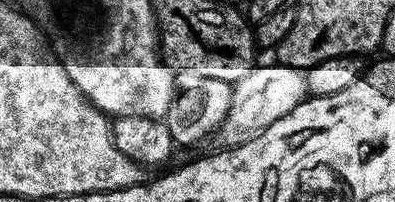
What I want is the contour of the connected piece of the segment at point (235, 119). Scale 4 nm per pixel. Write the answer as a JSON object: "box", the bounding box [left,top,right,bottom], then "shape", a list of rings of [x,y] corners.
{"box":[216,65,308,148],"shape":[[[254,65],[241,80],[233,83],[232,104],[228,108],[228,116],[224,116],[222,126],[216,131],[217,137],[222,137],[221,145],[229,148],[239,146],[264,132],[268,124],[276,124],[280,116],[288,116],[292,108],[305,102],[308,97],[306,75],[301,70],[291,66]]]}

